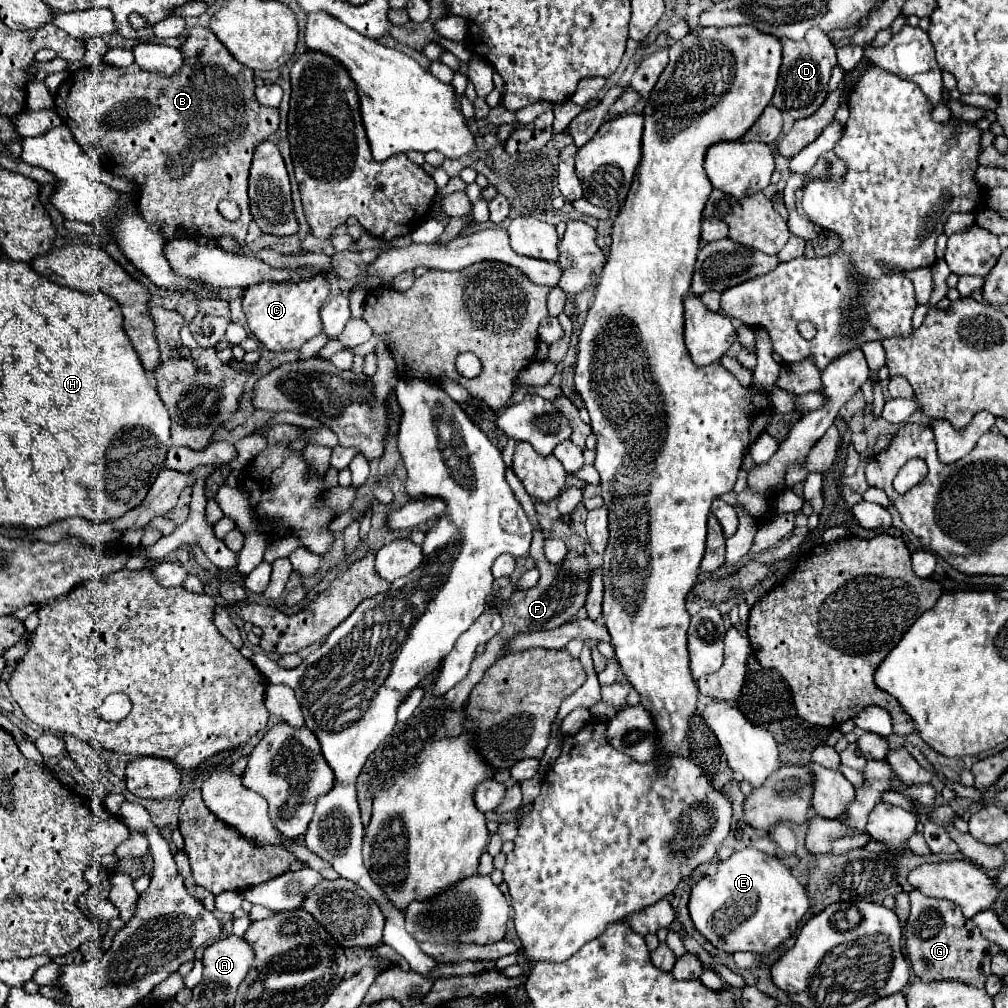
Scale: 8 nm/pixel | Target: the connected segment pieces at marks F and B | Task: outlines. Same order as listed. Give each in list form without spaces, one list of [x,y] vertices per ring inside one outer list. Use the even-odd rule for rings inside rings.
[[[534,531],[532,547],[530,547],[530,557],[536,561],[536,569],[540,571],[540,581],[532,589],[526,589],[526,591],[520,591],[518,589],[518,591],[514,591],[510,595],[510,599],[504,601],[504,605],[500,609],[500,617],[504,621],[502,629],[494,635],[494,639],[490,639],[486,643],[484,653],[474,655],[472,665],[470,665],[470,671],[466,673],[466,677],[446,693],[446,701],[448,701],[448,705],[452,709],[458,709],[458,707],[462,707],[466,703],[470,691],[482,679],[482,675],[486,673],[486,669],[490,669],[506,653],[508,641],[512,641],[516,635],[522,635],[522,633],[536,633],[536,631],[558,629],[564,623],[570,623],[572,617],[586,605],[586,597],[588,597],[588,591],[590,591],[592,567],[590,567],[588,557],[584,553],[578,553],[578,551],[570,549],[560,565],[548,563],[546,557],[542,555],[540,531]]]
[[[194,27],[180,51],[184,55],[184,65],[170,79],[144,75],[136,63],[126,69],[98,63],[70,73],[56,91],[58,113],[70,127],[82,151],[94,163],[112,175],[126,177],[138,187],[136,207],[146,223],[160,223],[160,231],[166,233],[168,239],[192,239],[194,235],[202,235],[218,241],[222,237],[232,237],[242,247],[248,223],[252,221],[248,205],[252,155],[260,143],[276,133],[278,109],[268,109],[258,103],[254,95],[254,71],[236,63],[212,31]],[[224,199],[230,199],[240,207],[240,217],[236,221],[228,221],[220,215],[218,203]]]

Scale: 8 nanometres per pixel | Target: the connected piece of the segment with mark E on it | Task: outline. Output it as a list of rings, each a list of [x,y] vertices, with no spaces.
[[[746,847],[728,861],[718,863],[714,875],[706,875],[692,887],[690,917],[694,927],[720,951],[768,953],[780,947],[802,921],[810,907],[804,885],[778,857]]]

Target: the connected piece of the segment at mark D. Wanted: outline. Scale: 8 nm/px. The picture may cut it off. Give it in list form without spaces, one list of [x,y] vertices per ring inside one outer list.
[[[810,29],[802,41],[782,41],[782,67],[776,85],[776,93],[772,97],[772,105],[780,111],[786,111],[794,119],[810,117],[828,95],[830,71],[836,65],[836,47],[830,43],[824,31]]]

